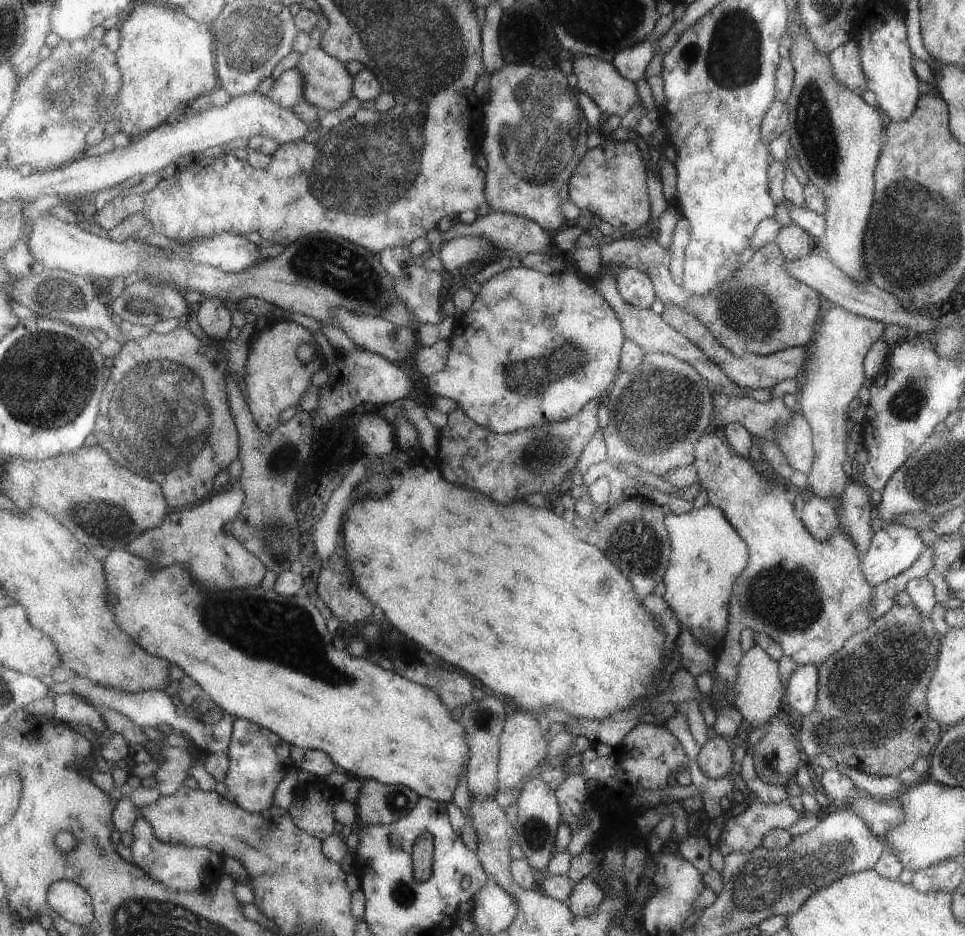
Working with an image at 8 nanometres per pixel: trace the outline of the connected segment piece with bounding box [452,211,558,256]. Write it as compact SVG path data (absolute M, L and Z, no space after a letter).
M490 211L484 216L477 217L472 224L457 223L452 231L453 236L482 236L486 240L490 240L494 247L502 250L513 250L514 253L522 255L529 253L548 254L552 256L558 254L553 246L553 238L540 224L534 222L530 218L517 216L510 212Z

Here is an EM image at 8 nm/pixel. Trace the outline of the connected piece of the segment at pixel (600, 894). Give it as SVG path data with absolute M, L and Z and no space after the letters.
M588 872L575 884L574 892L568 898L568 906L575 916L588 917L594 914L605 896L606 893L594 882L591 873Z

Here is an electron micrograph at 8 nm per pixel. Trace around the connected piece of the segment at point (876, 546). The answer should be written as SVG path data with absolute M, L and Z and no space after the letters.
M892 522L885 524L882 530L878 530L872 536L868 551L861 558L860 570L862 570L864 578L875 587L906 571L927 548L918 533L918 530L910 530L906 526L900 526Z

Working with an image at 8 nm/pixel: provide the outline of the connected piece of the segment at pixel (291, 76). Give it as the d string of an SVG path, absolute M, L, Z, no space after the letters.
M296 67L285 71L274 84L274 88L267 93L276 104L293 108L305 99L306 79L302 71Z

